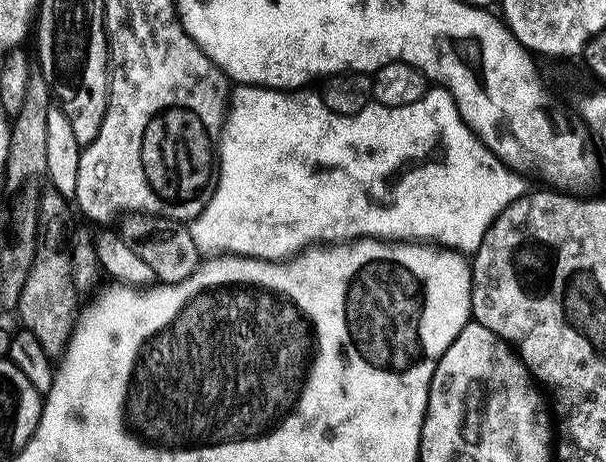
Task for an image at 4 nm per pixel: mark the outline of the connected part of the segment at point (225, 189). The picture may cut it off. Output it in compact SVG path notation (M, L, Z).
M238 84L233 87L230 95L230 108L226 116L226 124L222 127L222 141L218 143L218 164L216 167L216 177L218 183L214 189L212 200L208 200L208 204L204 208L204 212L200 212L200 216L196 216L194 221L189 223L188 229L192 240L196 240L196 248L199 255L202 256L241 256L244 258L259 258L265 262L277 263L279 260L290 260L299 252L305 251L307 248L313 247L315 244L342 244L347 240L413 240L418 244L437 244L442 248L449 248L455 252L473 252L480 248L480 244L484 240L484 236L488 232L488 228L494 223L511 203L521 198L527 193L528 186L526 182L514 170L509 170L488 147L482 143L483 139L475 134L473 130L466 127L466 121L460 116L458 105L454 102L454 97L447 90L441 88L427 89L422 98L414 103L404 104L398 107L381 106L371 104L364 107L360 112L356 112L352 116L340 116L336 112L332 112L324 104L321 93L315 92L310 88L299 88L297 90L272 90L269 86L247 86Z

